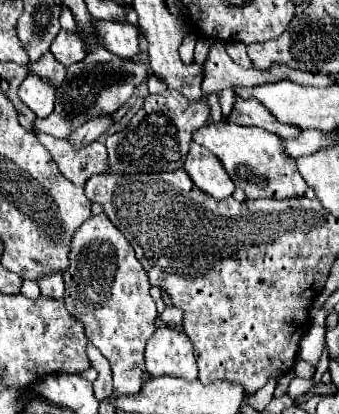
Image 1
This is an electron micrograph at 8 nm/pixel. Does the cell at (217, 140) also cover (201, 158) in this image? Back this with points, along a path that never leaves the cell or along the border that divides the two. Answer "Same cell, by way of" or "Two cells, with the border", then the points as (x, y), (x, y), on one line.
Two cells, with the border (193, 140), (220, 159), (237, 188)

